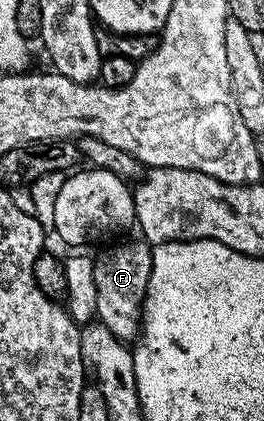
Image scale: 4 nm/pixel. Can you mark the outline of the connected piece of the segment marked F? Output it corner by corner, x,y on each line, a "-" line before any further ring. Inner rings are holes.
143,240
120,242
100,255
95,255
92,267
94,289
98,291
96,318
99,325
110,328
110,332
114,332
114,336
118,336
121,342
131,343
140,332
144,298
148,295
152,271
152,246

